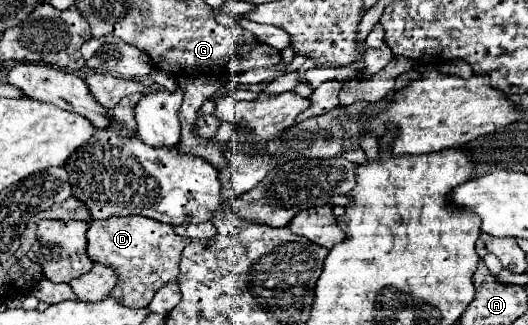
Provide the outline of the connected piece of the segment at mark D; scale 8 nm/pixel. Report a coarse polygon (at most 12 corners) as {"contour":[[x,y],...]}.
{"contour":[[148,217],[88,223],[86,253],[110,295],[146,307],[178,279],[190,239]]}

